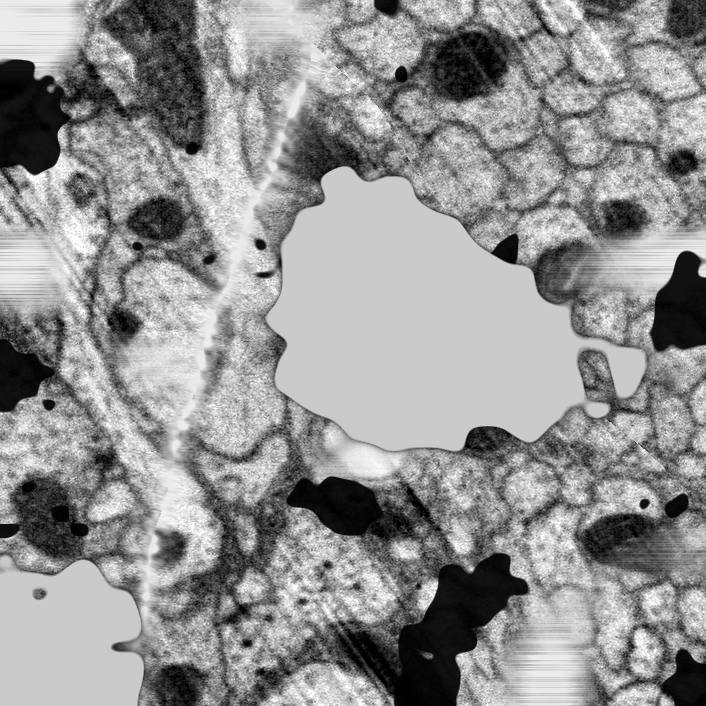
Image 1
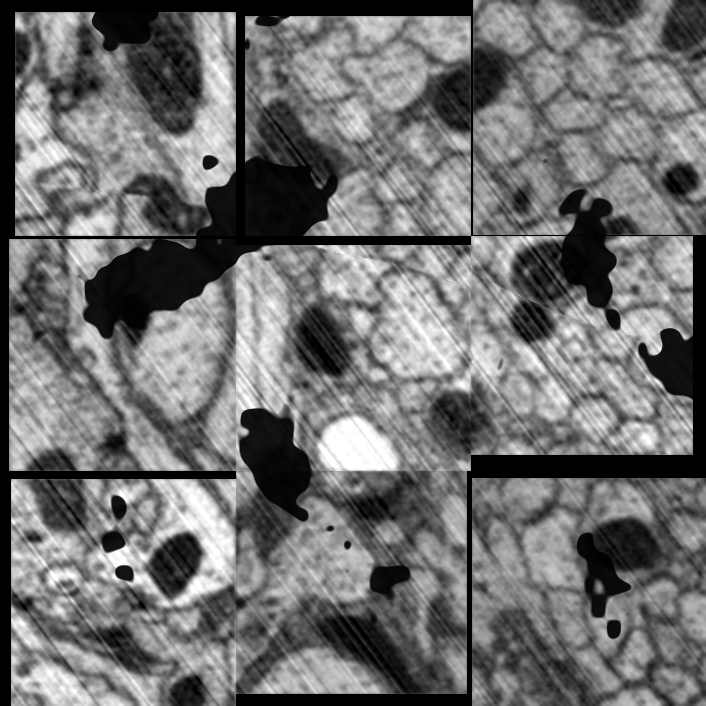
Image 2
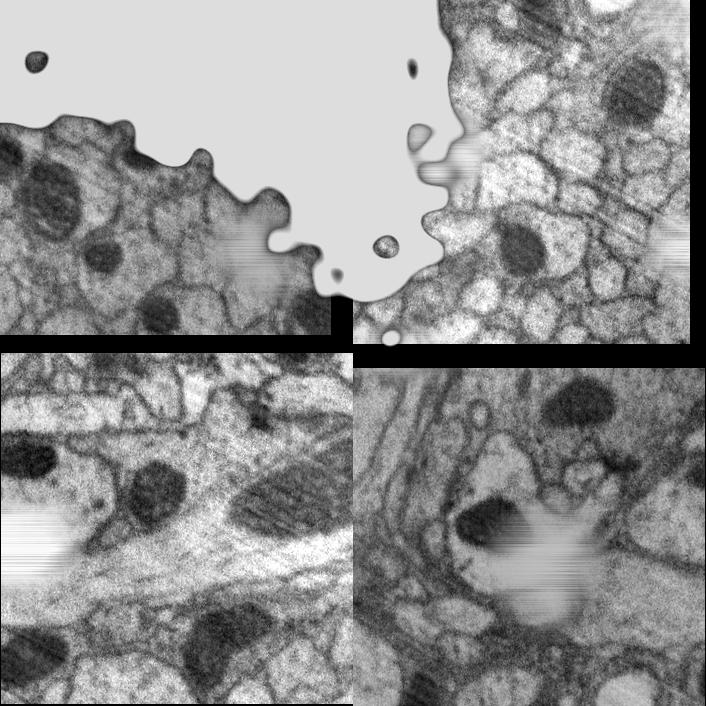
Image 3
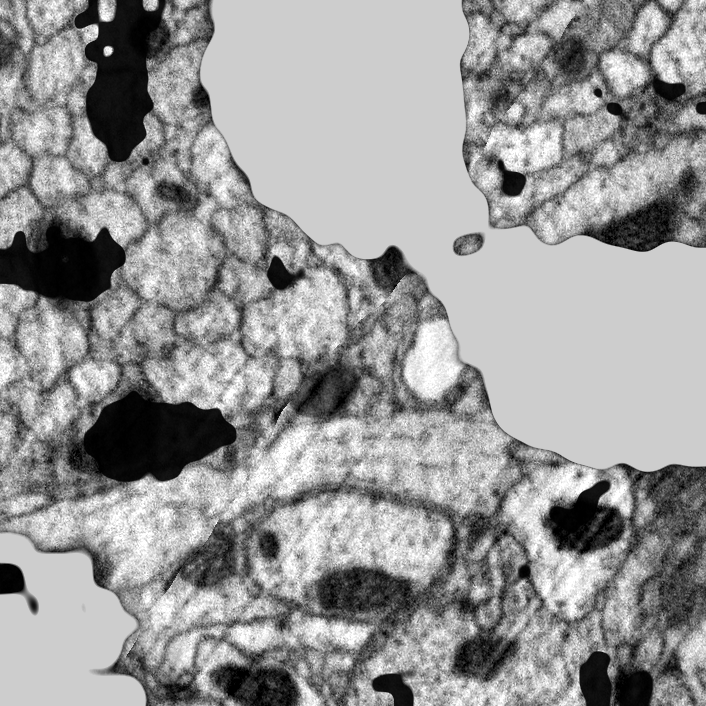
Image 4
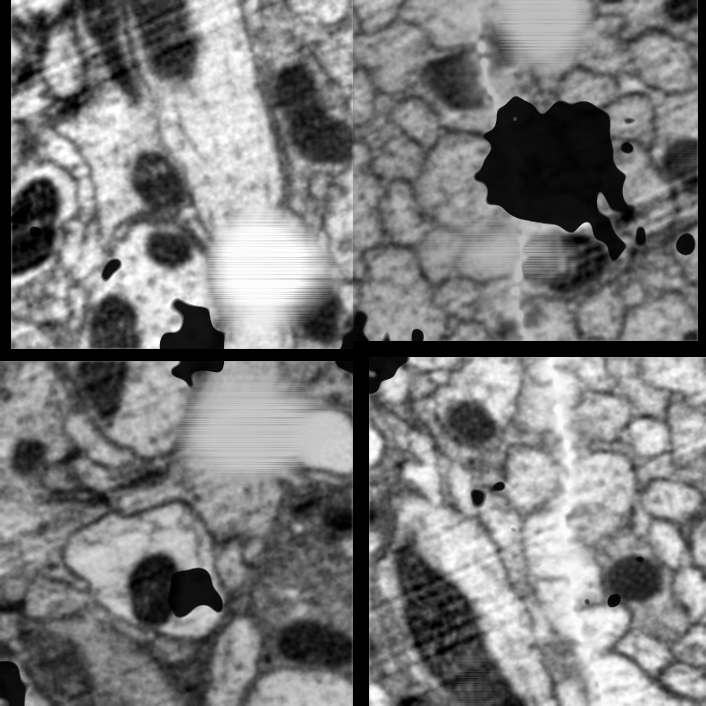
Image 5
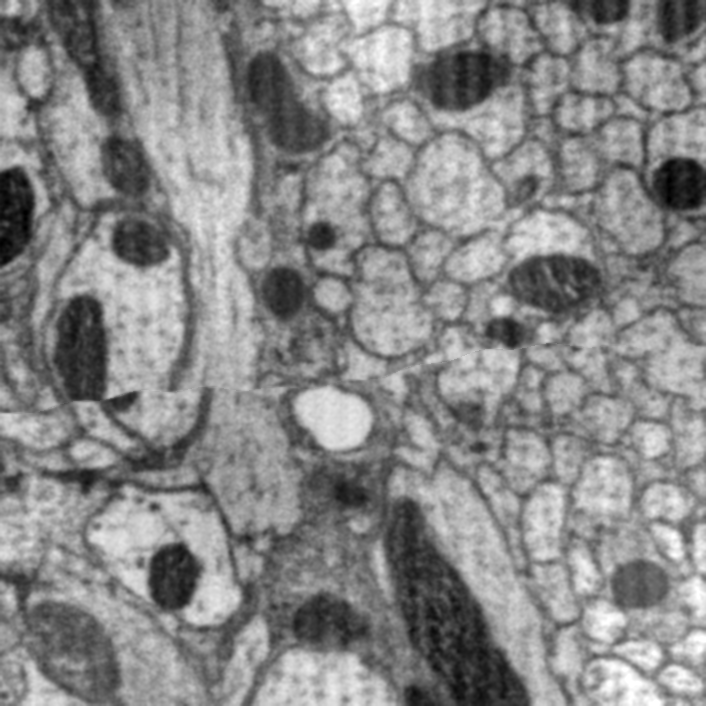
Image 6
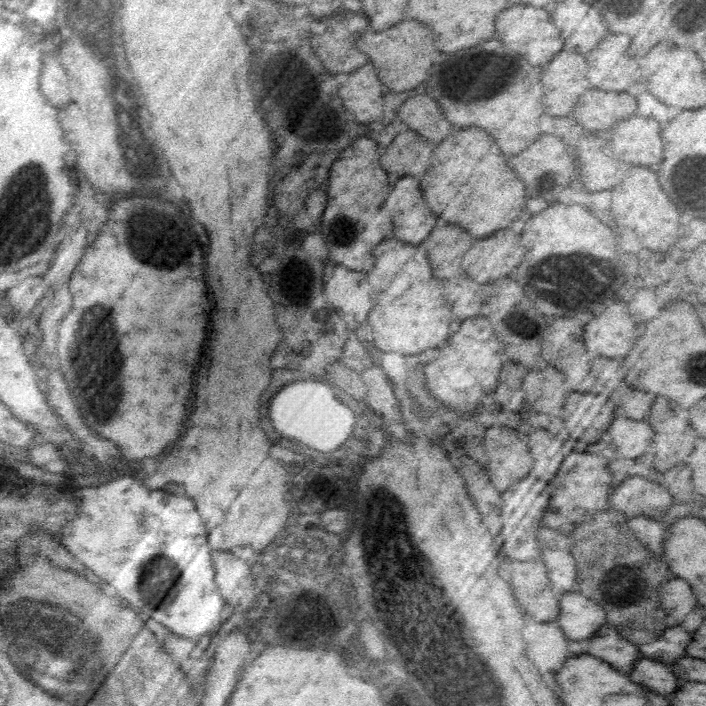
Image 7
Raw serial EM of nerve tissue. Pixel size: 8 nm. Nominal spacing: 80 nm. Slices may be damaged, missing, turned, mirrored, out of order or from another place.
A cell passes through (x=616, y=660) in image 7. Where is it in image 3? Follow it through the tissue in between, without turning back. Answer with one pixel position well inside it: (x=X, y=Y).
(x=384, y=307)

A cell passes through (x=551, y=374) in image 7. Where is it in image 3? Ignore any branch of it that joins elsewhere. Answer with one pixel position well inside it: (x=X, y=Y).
(x=644, y=193)

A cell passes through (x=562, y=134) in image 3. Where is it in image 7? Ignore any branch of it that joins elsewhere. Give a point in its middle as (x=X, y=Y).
(x=509, y=455)

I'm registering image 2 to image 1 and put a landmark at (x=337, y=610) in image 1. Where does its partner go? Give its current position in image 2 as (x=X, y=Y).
(x=332, y=597)

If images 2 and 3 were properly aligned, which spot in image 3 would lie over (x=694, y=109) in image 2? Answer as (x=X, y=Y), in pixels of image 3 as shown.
(x=230, y=325)

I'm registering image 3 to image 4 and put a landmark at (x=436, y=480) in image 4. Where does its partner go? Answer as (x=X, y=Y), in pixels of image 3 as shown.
(x=635, y=579)

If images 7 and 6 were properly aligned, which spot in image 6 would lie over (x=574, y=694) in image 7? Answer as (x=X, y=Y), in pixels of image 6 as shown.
(x=591, y=693)

